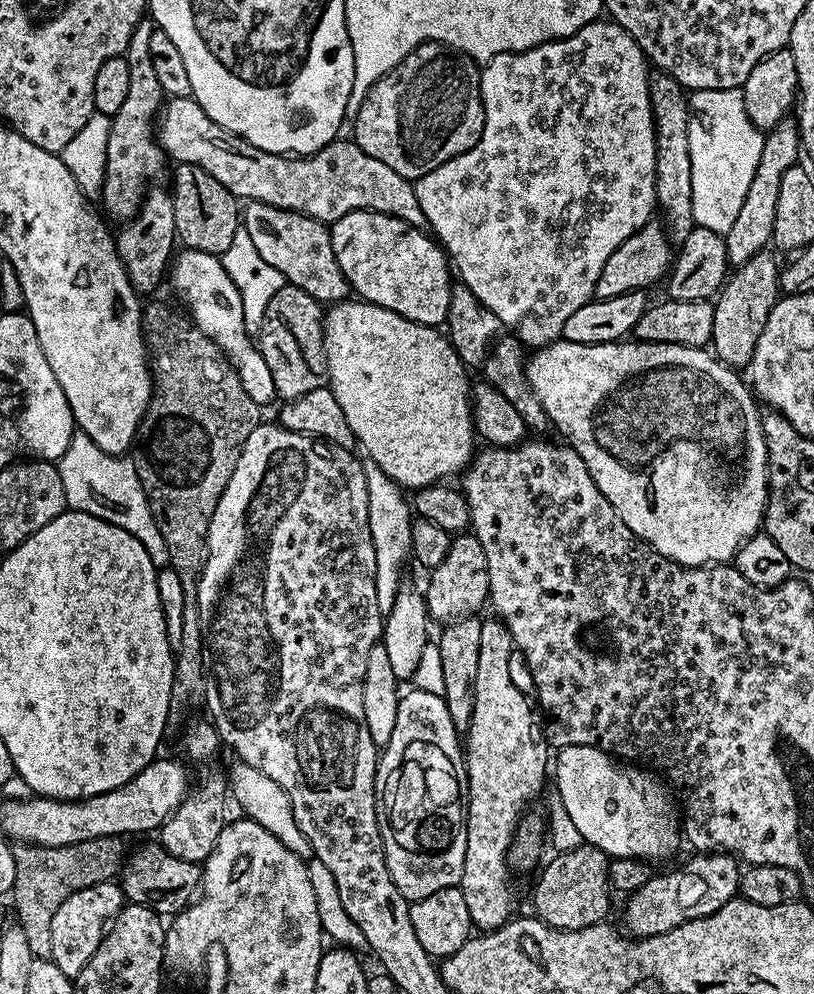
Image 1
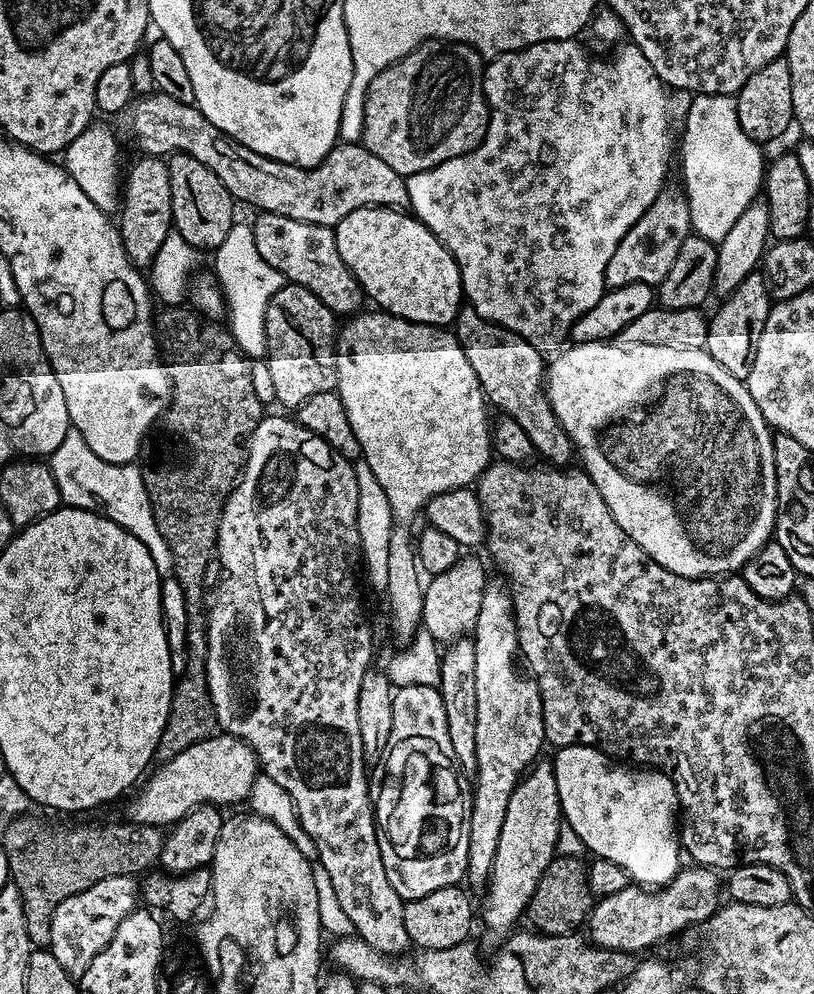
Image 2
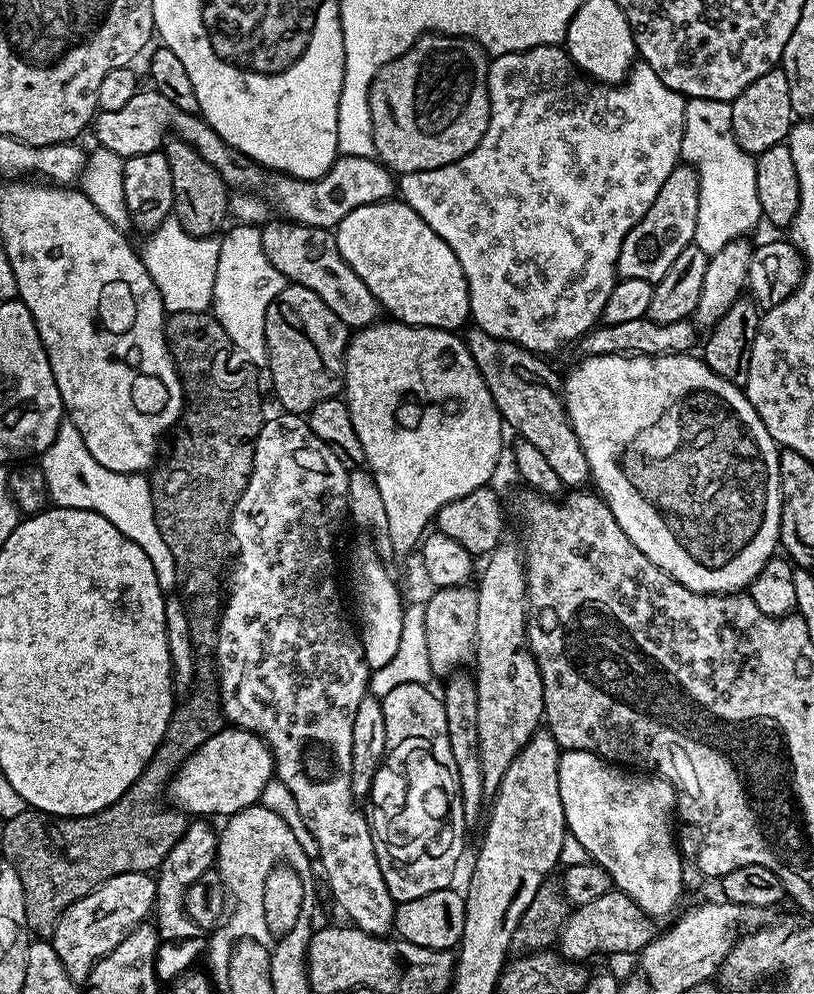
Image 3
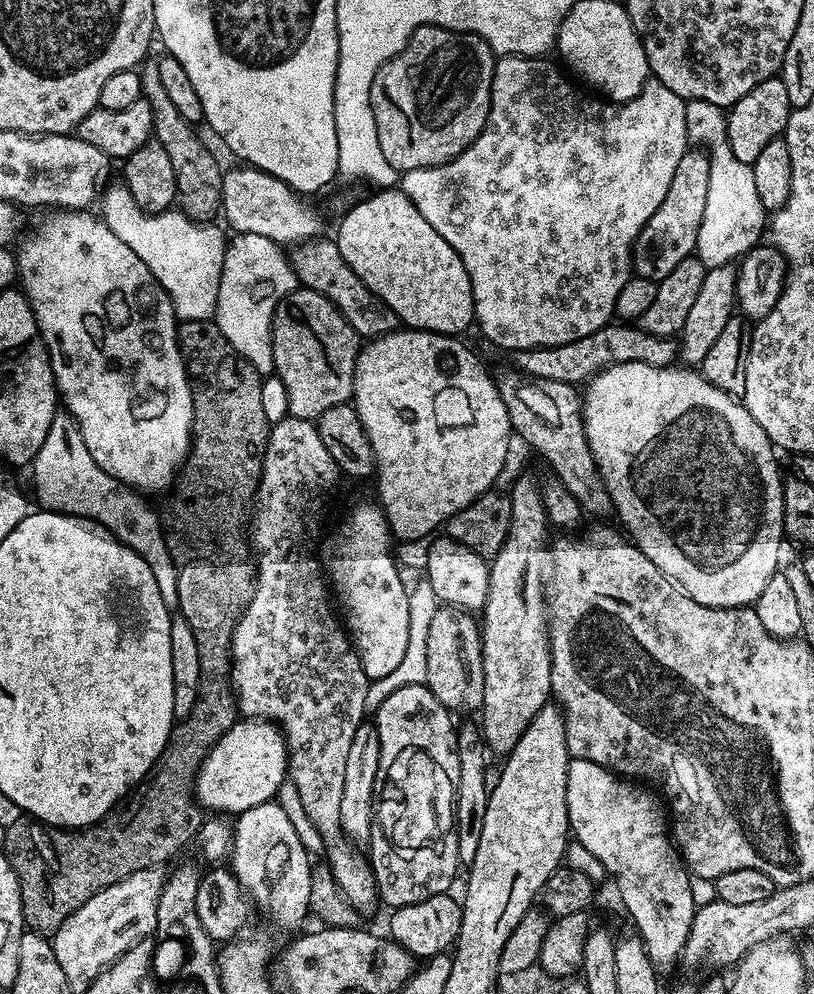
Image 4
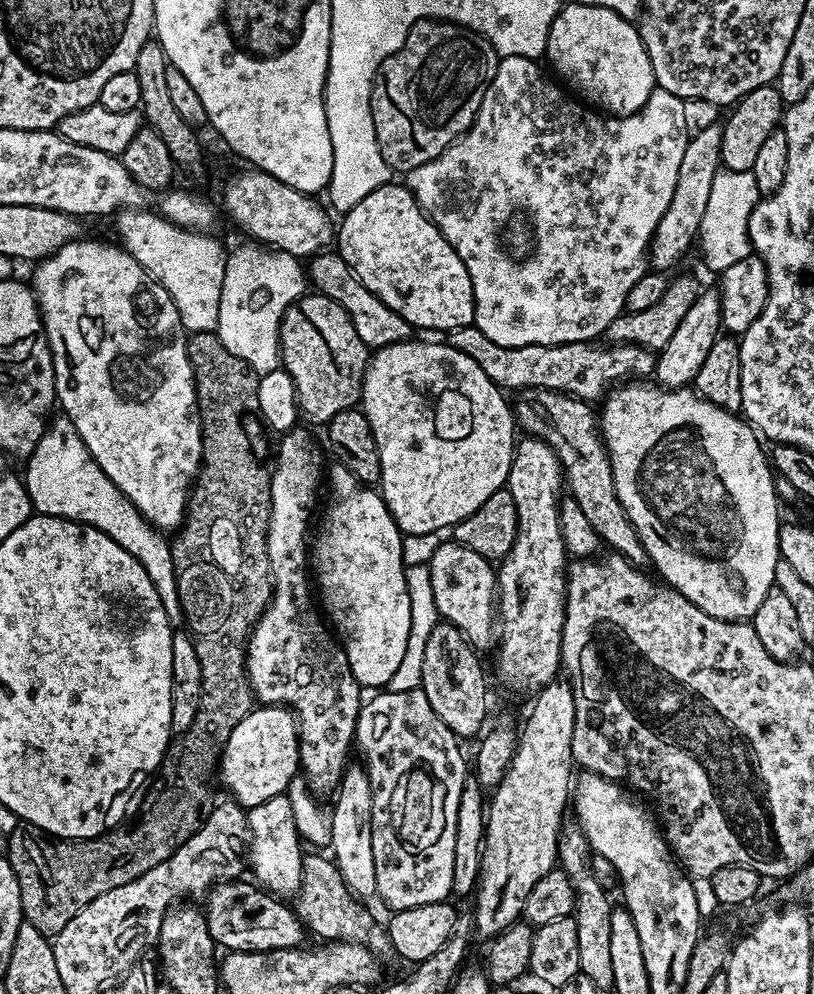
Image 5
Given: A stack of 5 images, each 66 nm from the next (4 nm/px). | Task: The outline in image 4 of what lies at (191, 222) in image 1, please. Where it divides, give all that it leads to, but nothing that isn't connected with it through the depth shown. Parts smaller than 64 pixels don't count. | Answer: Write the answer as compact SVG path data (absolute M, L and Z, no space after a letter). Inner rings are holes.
M148 63L139 69L143 99L150 102L153 137L165 147L175 170L179 211L186 213L196 223L211 223L221 211L223 169L196 134L197 129L189 124L188 120L182 118L175 105L172 105L158 74L156 63Z

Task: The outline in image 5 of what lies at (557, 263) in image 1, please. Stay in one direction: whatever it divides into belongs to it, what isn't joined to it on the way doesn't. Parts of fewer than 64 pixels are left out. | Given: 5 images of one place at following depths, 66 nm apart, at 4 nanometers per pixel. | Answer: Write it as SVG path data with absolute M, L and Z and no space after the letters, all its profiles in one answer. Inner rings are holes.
M521 56L503 57L498 70L494 74L494 78L490 82L490 86L486 90L486 94L482 98L482 106L478 110L476 120L468 127L467 132L459 136L445 152L438 154L438 158L434 158L430 162L426 162L422 166L418 166L406 173L406 186L416 196L416 201L419 202L421 210L435 222L436 228L444 235L446 242L450 242L450 246L454 246L458 258L462 258L462 266L466 266L466 274L470 274L470 282L474 290L474 306L476 307L474 327L482 330L482 334L486 334L486 338L490 338L490 342L498 342L498 346L506 346L507 348L517 348L518 346L554 346L555 344L569 344L570 342L592 342L607 333L610 322L614 322L614 318L618 318L625 311L630 290L634 290L634 282L641 280L649 271L649 244L652 243L652 235L655 234L655 228L659 226L662 216L666 212L667 207L670 206L670 200L674 195L674 188L677 185L678 169L681 168L682 154L685 153L689 139L689 134L686 130L684 101L666 90L657 87L653 88L646 106L642 106L634 114L630 114L629 116L610 116L601 114L591 106L585 106L579 99L573 98L571 95L568 97L563 92L565 89L555 79L552 79L552 81L544 77L544 72L539 68L540 66L537 61L530 58L522 58Z

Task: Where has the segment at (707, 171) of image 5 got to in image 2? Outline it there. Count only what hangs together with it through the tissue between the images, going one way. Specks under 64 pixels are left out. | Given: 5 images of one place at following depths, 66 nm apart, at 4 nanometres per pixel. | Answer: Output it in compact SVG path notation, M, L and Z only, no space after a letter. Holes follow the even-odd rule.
M666 186L658 198L647 208L646 213L627 232L625 238L614 250L614 258L606 266L605 285L608 288L628 286L632 282L642 282L658 286L670 272L674 260L681 250L682 242L691 235L689 204L686 194L679 188Z

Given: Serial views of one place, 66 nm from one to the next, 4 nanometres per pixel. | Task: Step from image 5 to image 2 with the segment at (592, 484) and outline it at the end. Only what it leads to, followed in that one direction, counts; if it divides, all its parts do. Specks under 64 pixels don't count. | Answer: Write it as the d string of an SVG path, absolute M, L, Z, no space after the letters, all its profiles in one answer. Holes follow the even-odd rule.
M471 306L461 307L454 325L456 341L462 346L485 397L497 413L514 418L518 426L530 437L533 453L545 456L552 466L568 466L574 460L572 440L558 422L548 401L546 391L546 356L526 338L482 318Z

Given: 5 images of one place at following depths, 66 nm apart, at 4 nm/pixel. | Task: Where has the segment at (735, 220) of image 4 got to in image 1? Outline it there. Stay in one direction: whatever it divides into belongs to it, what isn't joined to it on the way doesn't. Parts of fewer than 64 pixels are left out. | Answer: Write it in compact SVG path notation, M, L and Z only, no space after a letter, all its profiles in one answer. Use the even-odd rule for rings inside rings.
M741 89L692 92L688 101L692 218L699 227L721 234L734 226L738 210L750 190L765 133L750 122Z

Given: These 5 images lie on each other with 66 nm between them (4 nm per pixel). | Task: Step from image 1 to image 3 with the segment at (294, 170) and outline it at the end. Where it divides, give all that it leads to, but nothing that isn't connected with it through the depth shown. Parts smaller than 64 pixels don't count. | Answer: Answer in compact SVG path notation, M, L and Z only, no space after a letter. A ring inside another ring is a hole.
M136 91L134 98L130 98L130 102L126 102L126 106L119 110L97 111L94 129L96 128L95 143L99 147L114 150L114 154L127 158L157 151L169 134L175 134L196 148L198 154L224 179L229 189L262 194L275 211L277 208L278 211L285 212L289 221L311 228L335 229L342 218L350 214L350 210L363 204L377 204L393 199L397 191L398 184L393 173L370 156L340 156L332 164L332 169L317 180L299 180L284 172L266 171L249 156L233 152L232 147L204 121L203 116L178 110L178 106L174 106L170 98L162 98L160 92L144 91Z

